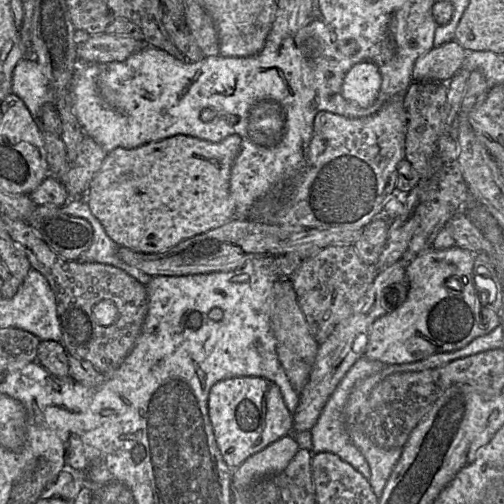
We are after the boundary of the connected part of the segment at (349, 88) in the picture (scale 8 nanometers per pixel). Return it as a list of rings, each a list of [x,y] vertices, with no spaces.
[[[365,61],[348,71],[342,82],[343,98],[361,108],[370,107],[377,99],[381,88],[381,74],[378,66]]]

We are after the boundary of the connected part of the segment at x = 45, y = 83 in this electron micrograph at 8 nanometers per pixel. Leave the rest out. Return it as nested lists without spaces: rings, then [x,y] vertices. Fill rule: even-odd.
[[[25,57],[15,66],[11,93],[18,96],[38,120],[43,105],[54,103],[54,90],[45,69],[33,57]]]

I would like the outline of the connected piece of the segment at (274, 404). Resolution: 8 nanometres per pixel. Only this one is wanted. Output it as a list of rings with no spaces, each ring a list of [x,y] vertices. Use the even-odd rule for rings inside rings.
[[[241,376],[217,382],[209,392],[208,414],[223,460],[231,469],[293,432],[293,413],[285,405],[279,387],[261,377]]]

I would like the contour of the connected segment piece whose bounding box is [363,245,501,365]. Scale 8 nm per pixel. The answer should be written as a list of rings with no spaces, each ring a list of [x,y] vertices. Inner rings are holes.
[[[457,245],[444,250],[433,247],[412,260],[406,267],[408,291],[405,300],[393,311],[379,317],[371,326],[363,357],[385,365],[413,363],[438,353],[451,352],[468,345],[501,324],[500,314],[481,303],[474,283],[473,266],[477,253]]]

